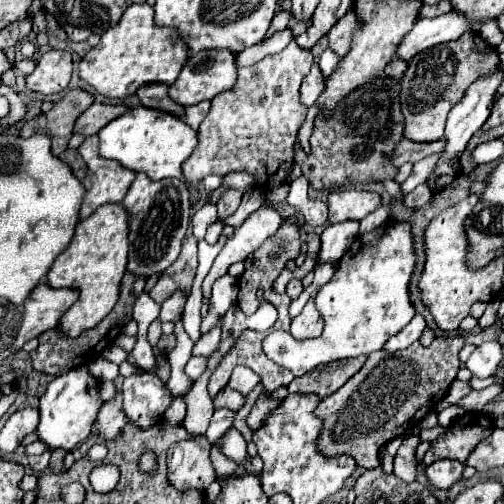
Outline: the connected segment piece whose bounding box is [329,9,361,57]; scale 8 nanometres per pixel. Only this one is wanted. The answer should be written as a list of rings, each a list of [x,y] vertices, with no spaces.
[[[351,9],[351,11],[341,19],[341,23],[335,23],[335,25],[331,27],[331,31],[329,31],[329,47],[331,47],[339,57],[343,57],[343,55],[347,53],[353,37],[355,37],[355,33],[359,31],[359,27],[361,27],[361,25],[359,25],[359,17],[357,17],[357,13]]]

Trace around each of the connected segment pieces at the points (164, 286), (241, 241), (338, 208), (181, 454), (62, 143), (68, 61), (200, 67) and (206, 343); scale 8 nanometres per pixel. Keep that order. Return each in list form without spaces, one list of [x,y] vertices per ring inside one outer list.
[[[191,235],[191,237],[185,237],[183,249],[181,249],[177,261],[161,273],[159,281],[151,289],[153,301],[163,303],[177,291],[189,295],[191,287],[193,287],[195,271],[197,271],[197,239]]]
[[[257,209],[255,213],[251,213],[245,223],[241,225],[241,229],[235,229],[235,235],[227,239],[225,247],[221,249],[221,253],[217,255],[211,271],[207,273],[205,281],[203,281],[203,301],[209,305],[209,297],[211,297],[211,285],[217,277],[225,275],[229,265],[247,259],[253,251],[257,251],[269,237],[273,237],[277,233],[277,229],[283,225],[283,217],[275,211],[275,209]]]
[[[339,189],[329,195],[329,221],[361,221],[383,203],[381,195],[365,189]]]
[[[191,435],[185,441],[171,445],[167,455],[169,481],[179,489],[207,489],[215,479],[211,467],[211,443],[205,435]]]
[[[71,89],[49,113],[41,115],[41,119],[35,117],[33,121],[27,121],[21,135],[29,137],[33,133],[45,133],[51,139],[51,151],[55,155],[61,155],[69,145],[77,117],[93,101],[93,95],[85,89]]]
[[[51,49],[41,55],[35,71],[27,75],[27,87],[45,95],[57,93],[67,87],[73,71],[73,59],[69,51]]]
[[[205,49],[195,57],[189,57],[177,81],[169,87],[169,95],[173,101],[183,107],[195,105],[203,99],[213,99],[215,95],[231,89],[237,81],[237,53],[227,53],[227,49]]]
[[[223,317],[219,319],[219,325],[215,325],[215,329],[211,333],[207,333],[207,337],[201,337],[195,347],[193,347],[193,355],[205,355],[209,357],[211,353],[217,351],[219,341],[221,341],[221,327],[223,327]]]

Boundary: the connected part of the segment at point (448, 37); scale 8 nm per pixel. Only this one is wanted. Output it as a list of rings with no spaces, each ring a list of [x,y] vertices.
[[[451,11],[433,19],[419,19],[401,41],[395,55],[409,61],[427,47],[457,41],[467,31],[471,31],[471,17],[459,11]]]

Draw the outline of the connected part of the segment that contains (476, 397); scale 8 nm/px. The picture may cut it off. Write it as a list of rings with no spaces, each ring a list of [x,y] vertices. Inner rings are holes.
[[[491,385],[491,387],[485,387],[481,391],[471,391],[467,397],[463,397],[459,401],[459,405],[467,411],[481,411],[491,399],[499,397],[501,391],[503,391],[503,385]]]

